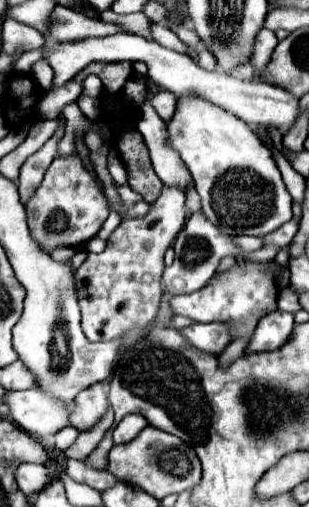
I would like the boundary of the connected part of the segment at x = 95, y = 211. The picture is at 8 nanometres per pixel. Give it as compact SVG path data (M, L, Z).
M79 156L55 158L43 182L25 204L25 210L31 238L45 254L51 254L55 248L75 248L87 244L109 216L107 198L93 176L85 170Z

